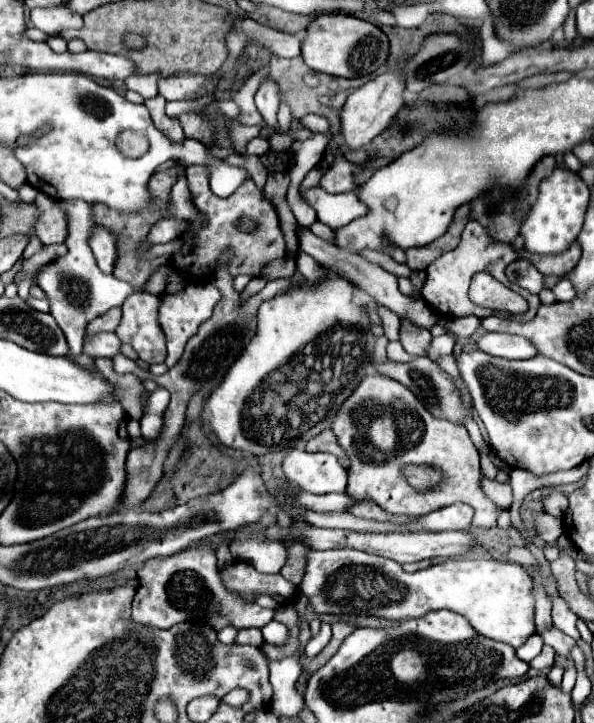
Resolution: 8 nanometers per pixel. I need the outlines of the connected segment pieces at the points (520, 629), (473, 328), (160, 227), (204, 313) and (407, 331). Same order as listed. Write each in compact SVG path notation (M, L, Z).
M332 549L332 551L308 551L306 573L300 583L300 593L306 595L308 605L316 613L334 615L372 615L390 621L416 619L434 609L448 609L460 613L468 619L472 629L486 639L508 643L520 647L530 635L536 633L534 627L534 599L532 599L532 577L518 563L504 563L486 557L478 559L448 559L444 563L420 569L416 573L406 573L400 563L384 557L376 557L356 549Z
M468 315L468 317L448 317L446 327L448 327L448 331L452 331L458 337L470 337L478 331L480 319L472 317L472 315Z
M162 219L162 221L158 221L158 223L150 229L146 241L152 243L152 245L154 245L154 243L168 243L168 241L176 239L176 237L178 237L186 227L188 227L188 221Z
M212 283L188 285L182 295L162 295L158 321L160 321L160 327L162 327L166 337L167 356L165 364L169 368L173 367L182 357L186 341L198 331L198 325L212 315L212 309L220 301L220 297L222 297L222 293Z
M402 321L402 327L400 327L400 343L404 345L404 349L414 355L414 357L420 357L420 355L428 355L428 345L432 341L432 335L428 329L420 329L408 321Z

